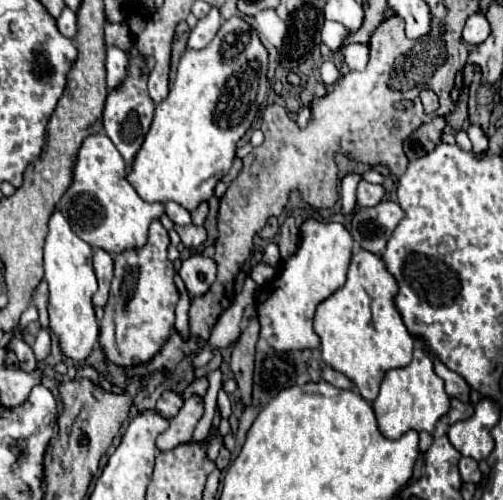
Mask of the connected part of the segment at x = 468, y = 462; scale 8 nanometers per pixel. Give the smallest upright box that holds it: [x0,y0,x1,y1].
[459,457,481,483]

